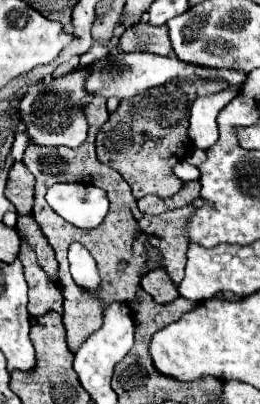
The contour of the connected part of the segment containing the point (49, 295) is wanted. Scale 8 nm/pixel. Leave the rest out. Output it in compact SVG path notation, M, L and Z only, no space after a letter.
M21 237L21 253L19 261L23 263L25 281L29 285L29 305L27 311L31 317L41 317L49 311L63 313L63 297L61 289L55 281L47 277L47 273L39 267L35 253L29 249L27 241Z

